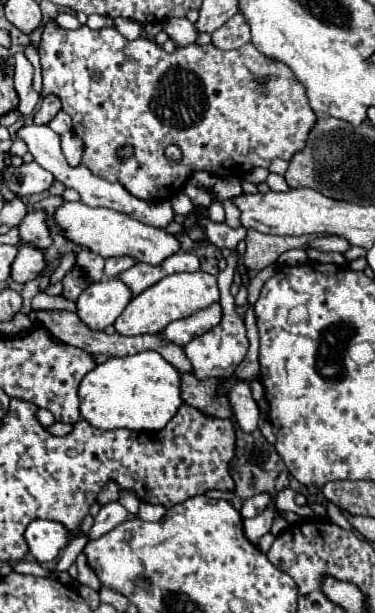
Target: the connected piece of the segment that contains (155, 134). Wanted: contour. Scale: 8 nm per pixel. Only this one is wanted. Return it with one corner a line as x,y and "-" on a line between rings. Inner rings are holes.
47,21
43,25
43,35
41,35
41,43
39,43
39,57
41,57
41,73
43,73
41,97
57,95
61,99
61,103
63,103
63,111
67,115
71,115
71,119
73,119
73,133
85,145
83,165
93,175
97,175
97,177
101,177
105,181
111,181
111,183
121,183
133,197
145,199
145,201
169,201
169,199
173,199
185,187
185,181
189,179
189,175
195,173
195,171
207,171
207,173
217,175
217,177
239,177
239,175
247,175
255,167
269,167
269,163
275,157
281,157
281,159
289,161
299,149
303,149
303,145
307,141
307,135
309,135
311,127
317,121
313,109
309,107
305,89
295,79
295,75
291,73
291,69
287,65
275,61
275,59
265,57
251,43
245,43
243,47
231,49
231,51
221,51
221,49
217,49
211,43
203,45
203,47
197,45
197,43
193,43
193,45
187,45
187,47
179,47
175,53
167,53
161,47
157,47
155,41
143,39
143,37
139,37
135,41
129,41
125,45
125,37
115,27
105,27
105,29
99,29
99,31
93,31
87,25
81,25
79,29
69,31
69,29
59,27
55,21
-
93,71
101,73
99,81
91,79
-
171,143
177,143
181,147
181,151
183,151
183,159
179,163
171,163
165,157
165,147
171,145
-
125,145
133,147
133,155
119,157
119,149
125,147

